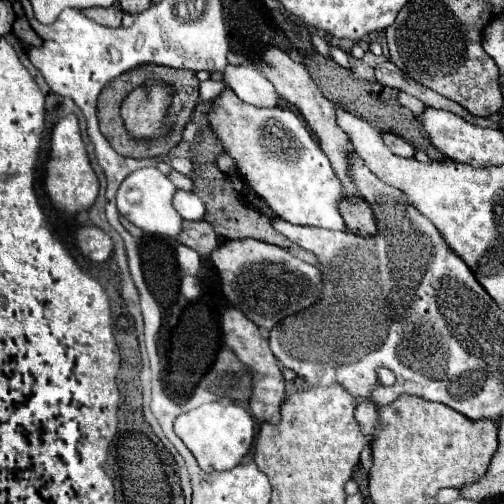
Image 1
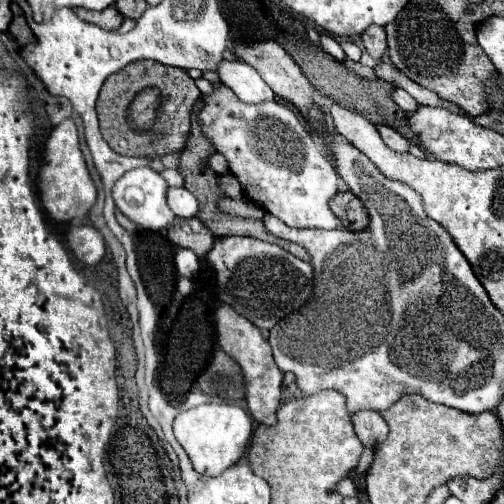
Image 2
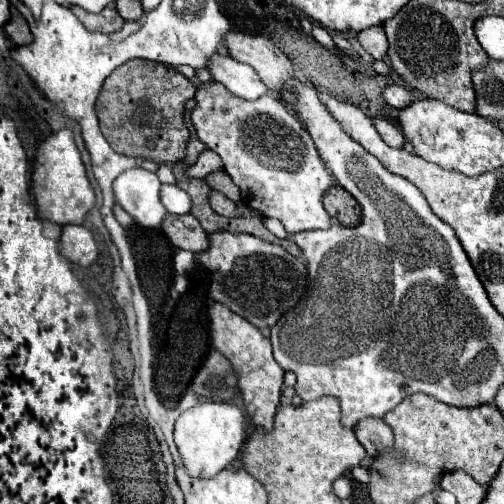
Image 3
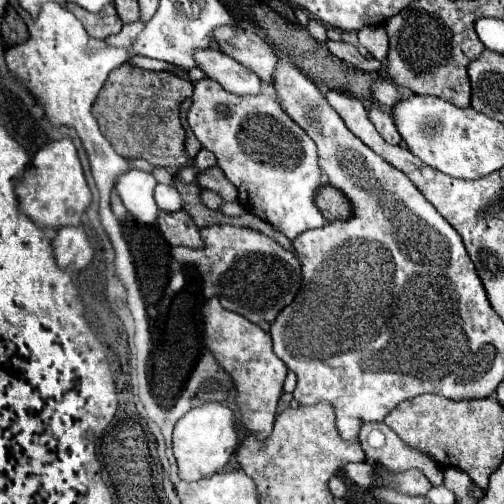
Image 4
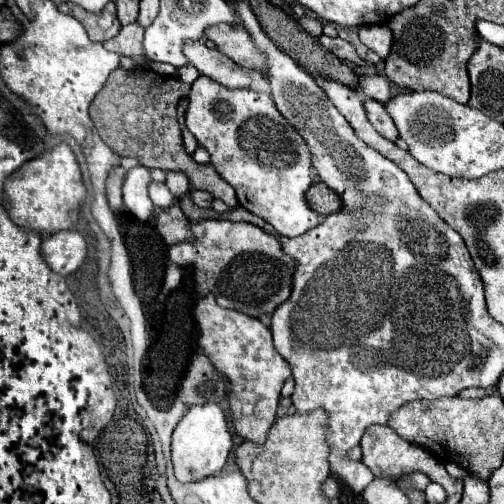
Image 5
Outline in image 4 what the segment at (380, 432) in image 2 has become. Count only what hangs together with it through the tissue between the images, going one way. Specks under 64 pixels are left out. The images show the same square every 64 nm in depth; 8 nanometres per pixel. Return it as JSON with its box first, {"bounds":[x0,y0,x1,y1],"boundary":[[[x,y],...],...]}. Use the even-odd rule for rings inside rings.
{"bounds":[358,422,444,486],"boundary":[[[384,422],[362,424],[358,440],[362,444],[362,450],[366,452],[368,464],[382,464],[388,470],[396,472],[418,468],[428,476],[432,486],[440,486],[444,480],[442,468],[438,468],[428,456],[422,456],[414,448],[402,444],[396,432],[388,428]]]}

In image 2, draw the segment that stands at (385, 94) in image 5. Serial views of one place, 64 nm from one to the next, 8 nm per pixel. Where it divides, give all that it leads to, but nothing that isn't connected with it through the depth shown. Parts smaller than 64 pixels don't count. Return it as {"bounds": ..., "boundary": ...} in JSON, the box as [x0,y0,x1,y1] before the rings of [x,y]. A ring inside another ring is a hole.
{"bounds":[392,88,420,112],"boundary":[[[396,88],[394,92],[392,92],[392,98],[394,98],[394,102],[404,110],[404,112],[416,112],[416,108],[420,106],[406,90],[402,90],[402,88]]]}

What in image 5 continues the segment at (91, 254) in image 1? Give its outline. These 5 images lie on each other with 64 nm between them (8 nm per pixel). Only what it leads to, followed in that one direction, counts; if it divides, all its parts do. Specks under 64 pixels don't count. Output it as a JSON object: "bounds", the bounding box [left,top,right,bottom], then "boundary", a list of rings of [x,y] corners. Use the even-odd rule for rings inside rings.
{"bounds":[42,230,88,276],"boundary":[[[60,230],[42,242],[42,252],[48,266],[66,276],[86,262],[88,244],[78,230]]]}

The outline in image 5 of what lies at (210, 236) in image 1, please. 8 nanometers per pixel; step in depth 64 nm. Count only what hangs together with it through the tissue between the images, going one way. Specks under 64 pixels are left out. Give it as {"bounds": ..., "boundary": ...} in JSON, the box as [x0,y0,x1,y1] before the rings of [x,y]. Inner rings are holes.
{"bounds":[154,204,192,246],"boundary":[[[178,204],[170,208],[156,208],[154,210],[154,220],[160,236],[168,246],[180,244],[180,242],[192,242],[192,230],[190,230],[190,220],[184,216]]]}

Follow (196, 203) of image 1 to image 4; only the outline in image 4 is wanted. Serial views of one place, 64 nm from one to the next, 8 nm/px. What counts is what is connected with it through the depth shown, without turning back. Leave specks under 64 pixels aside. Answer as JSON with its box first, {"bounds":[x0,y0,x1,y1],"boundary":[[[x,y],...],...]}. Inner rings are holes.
{"bounds":[154,184,184,212],"boundary":[[[158,184],[156,186],[156,192],[154,192],[154,198],[156,198],[156,204],[164,212],[178,212],[178,210],[184,208],[182,206],[182,196],[180,196],[180,192],[174,186]]]}

